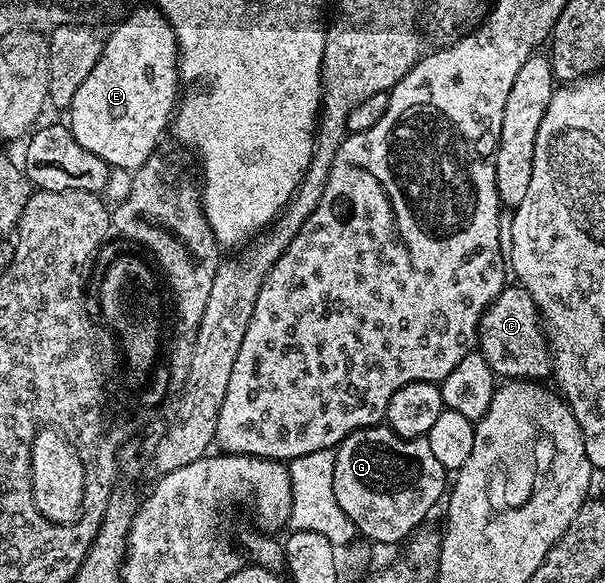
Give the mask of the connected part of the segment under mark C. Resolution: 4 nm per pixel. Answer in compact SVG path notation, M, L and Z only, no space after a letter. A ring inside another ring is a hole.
M518 284L503 288L502 293L486 308L478 326L476 342L479 353L497 377L544 380L551 375L552 357L542 346L545 339L540 338L536 330L539 322L541 316L531 295ZM486 320L490 320L490 332L486 332ZM486 344L490 344L490 352L486 352Z

